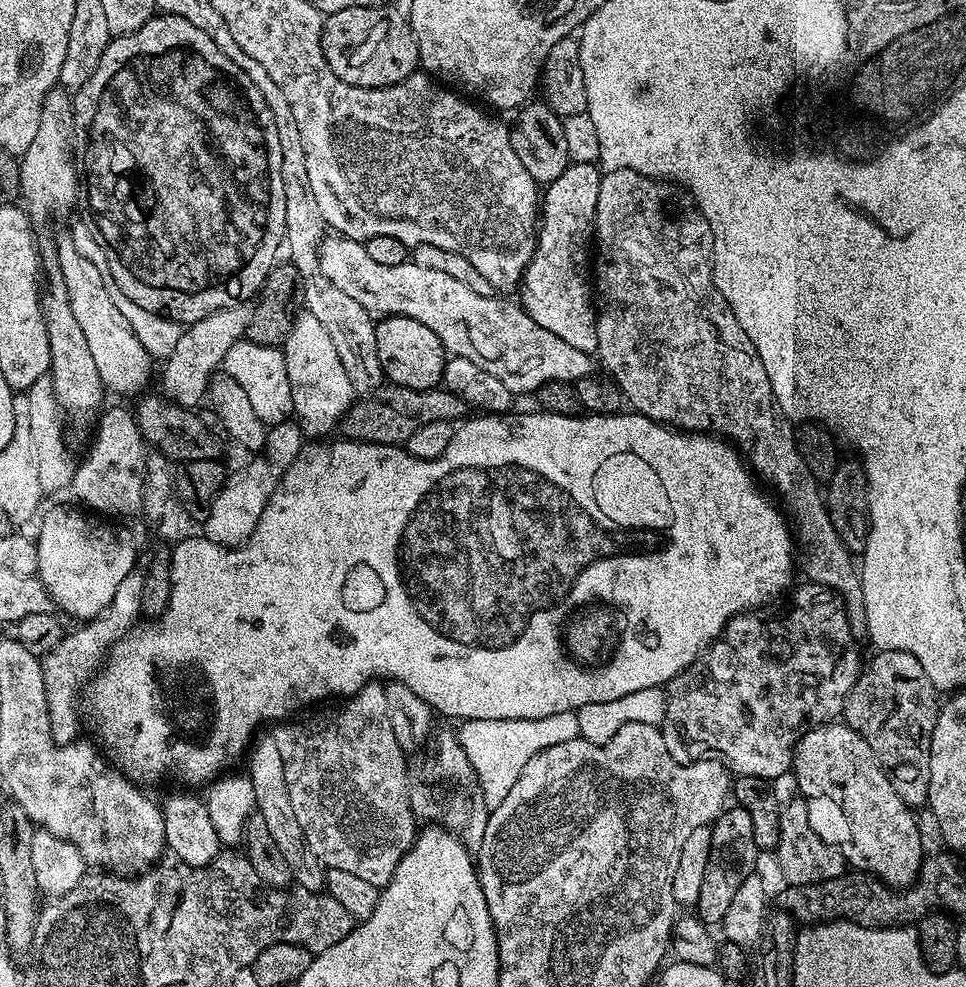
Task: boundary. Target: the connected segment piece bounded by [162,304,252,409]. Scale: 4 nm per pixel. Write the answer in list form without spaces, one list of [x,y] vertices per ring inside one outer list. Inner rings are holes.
[[[239,304],[233,308],[223,308],[198,322],[187,325],[174,346],[174,354],[163,361],[163,395],[179,408],[195,409],[207,397],[208,383],[212,375],[223,365],[224,356],[238,341],[245,339],[248,323],[252,317],[252,308],[248,304]]]

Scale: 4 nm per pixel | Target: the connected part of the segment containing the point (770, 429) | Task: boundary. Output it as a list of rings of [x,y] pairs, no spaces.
[[[619,168],[613,172],[604,172],[600,177],[598,186],[598,210],[596,211],[596,226],[594,229],[594,296],[598,301],[599,312],[596,318],[596,333],[598,334],[598,346],[595,355],[600,356],[602,363],[608,367],[607,375],[615,380],[620,388],[623,399],[633,404],[635,411],[641,416],[650,418],[659,424],[667,424],[677,430],[689,432],[702,432],[715,434],[721,438],[727,438],[743,455],[747,463],[754,469],[755,475],[765,485],[773,484],[776,487],[775,495],[782,501],[789,517],[796,516],[794,520],[794,532],[802,543],[808,547],[808,557],[804,560],[804,568],[808,571],[807,579],[814,584],[825,584],[832,588],[838,595],[844,597],[848,606],[848,619],[852,622],[853,629],[864,628],[864,599],[860,589],[860,577],[857,565],[852,565],[853,557],[850,555],[840,536],[834,530],[830,522],[830,514],[826,507],[825,497],[822,495],[821,485],[810,474],[806,462],[802,462],[802,454],[796,445],[796,433],[793,421],[785,416],[774,398],[774,390],[770,386],[770,378],[766,374],[766,366],[762,366],[762,358],[754,350],[754,342],[746,338],[746,330],[738,322],[734,310],[726,302],[726,298],[716,288],[717,277],[712,276],[712,264],[708,259],[714,256],[714,224],[707,220],[700,212],[695,200],[688,195],[685,189],[678,184],[666,180],[657,180],[654,176],[638,174],[629,168]]]

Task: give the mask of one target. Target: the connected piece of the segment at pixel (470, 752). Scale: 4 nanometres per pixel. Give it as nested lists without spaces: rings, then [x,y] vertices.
[[[574,712],[550,714],[550,718],[537,720],[465,720],[459,728],[462,750],[466,752],[470,766],[478,776],[486,806],[490,810],[502,806],[514,782],[518,782],[518,774],[522,774],[526,762],[530,762],[534,754],[550,746],[558,746],[558,742],[570,742],[580,736],[578,718]]]

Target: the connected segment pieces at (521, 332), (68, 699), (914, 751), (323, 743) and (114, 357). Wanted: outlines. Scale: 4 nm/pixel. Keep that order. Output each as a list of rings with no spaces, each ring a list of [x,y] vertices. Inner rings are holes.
[[[328,234],[320,242],[320,265],[326,278],[350,294],[350,298],[362,302],[367,312],[373,314],[387,314],[390,316],[409,316],[422,326],[430,326],[434,334],[442,342],[445,353],[452,356],[470,358],[470,362],[482,366],[494,378],[499,378],[513,394],[520,392],[535,393],[537,388],[542,387],[546,382],[555,380],[566,380],[575,382],[593,375],[593,357],[587,352],[577,350],[570,346],[570,342],[562,342],[558,334],[550,334],[543,326],[538,326],[530,314],[526,314],[519,303],[508,300],[496,300],[495,295],[487,296],[478,294],[478,290],[470,290],[466,282],[458,282],[458,278],[450,278],[450,274],[442,274],[442,270],[430,270],[426,266],[418,266],[414,263],[406,263],[402,266],[381,266],[373,262],[370,254],[366,254],[363,243],[358,240],[349,240],[343,234]]]
[[[130,568],[123,573],[113,585],[111,601],[94,619],[79,625],[74,632],[69,631],[62,642],[54,650],[41,657],[43,685],[46,686],[47,710],[50,718],[51,734],[61,738],[63,743],[71,743],[77,739],[78,726],[80,724],[77,714],[78,694],[88,686],[92,677],[101,669],[109,648],[117,643],[133,627],[141,615],[142,591],[145,586],[144,572]]]
[[[902,650],[877,651],[872,661],[856,679],[855,686],[844,699],[843,723],[859,732],[861,738],[874,750],[878,762],[887,772],[898,798],[913,810],[923,809],[930,794],[930,737],[934,735],[934,722],[938,711],[938,693],[935,686],[926,678],[926,670],[922,670],[922,662],[914,658],[914,654],[906,654]]]
[[[373,682],[366,685],[364,689],[357,692],[355,696],[345,699],[341,708],[336,708],[333,712],[320,712],[317,716],[312,716],[309,720],[297,719],[295,722],[284,722],[275,729],[274,735],[278,742],[278,754],[282,754],[282,766],[286,770],[286,782],[290,790],[290,803],[294,806],[294,814],[298,818],[298,826],[302,826],[304,841],[310,846],[312,853],[317,856],[325,869],[337,868],[347,870],[350,874],[355,874],[357,878],[362,878],[370,882],[370,886],[382,889],[392,881],[394,870],[398,862],[408,851],[412,849],[412,843],[416,841],[418,835],[418,821],[412,812],[410,798],[408,797],[408,777],[410,775],[410,764],[407,764],[406,753],[398,746],[398,738],[394,738],[394,726],[390,726],[390,710],[386,706],[386,694],[384,684]]]
[[[71,235],[58,237],[54,251],[62,270],[62,282],[66,282],[66,294],[70,294],[70,310],[74,310],[74,318],[86,337],[90,354],[94,358],[94,367],[98,369],[98,378],[102,378],[109,393],[117,392],[120,396],[132,396],[140,391],[143,393],[143,388],[152,376],[154,358],[142,346],[142,342],[138,342],[124,312],[114,306],[110,290],[106,290],[102,274],[98,274],[98,266],[94,266],[85,256],[78,254],[78,250],[74,250]]]

